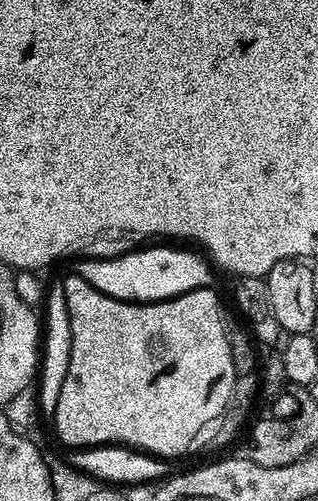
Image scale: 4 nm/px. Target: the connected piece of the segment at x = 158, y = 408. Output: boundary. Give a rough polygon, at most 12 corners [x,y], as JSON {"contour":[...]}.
{"contour":[[62,281],[71,447],[173,459],[236,368],[215,288]]}

